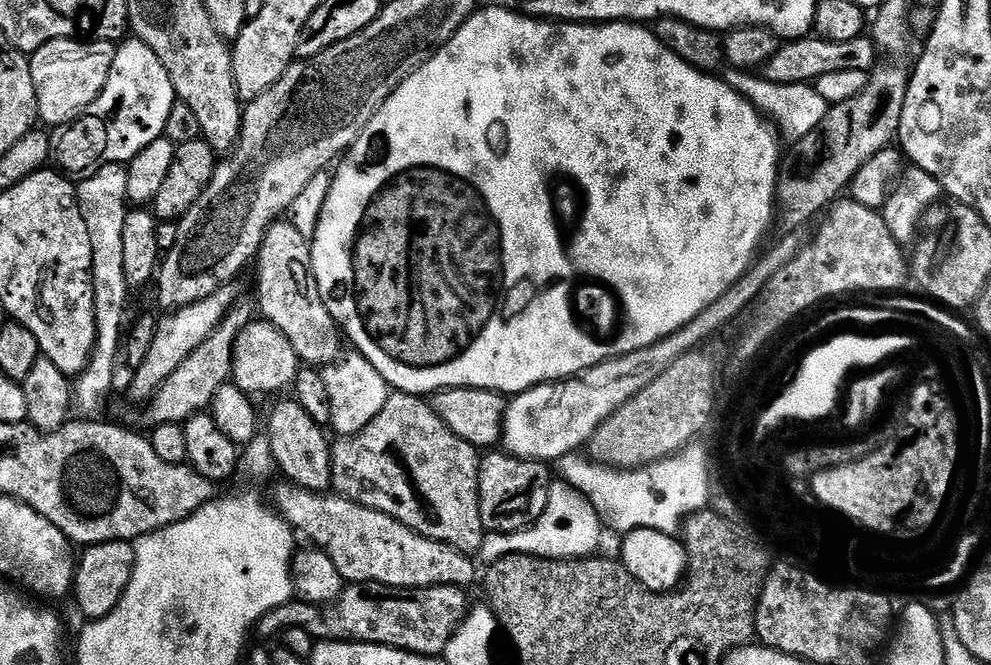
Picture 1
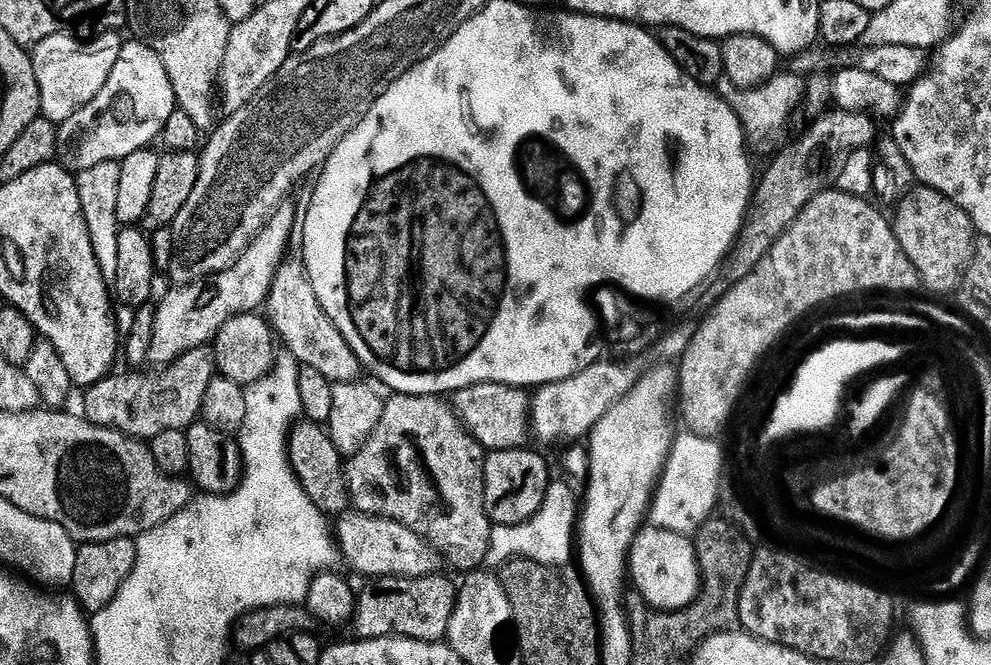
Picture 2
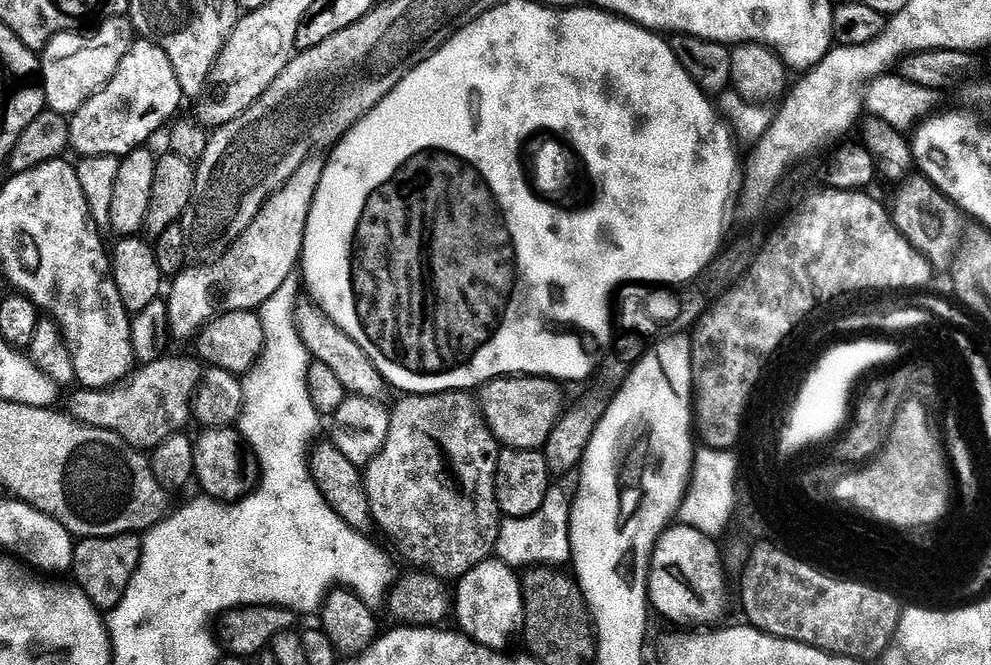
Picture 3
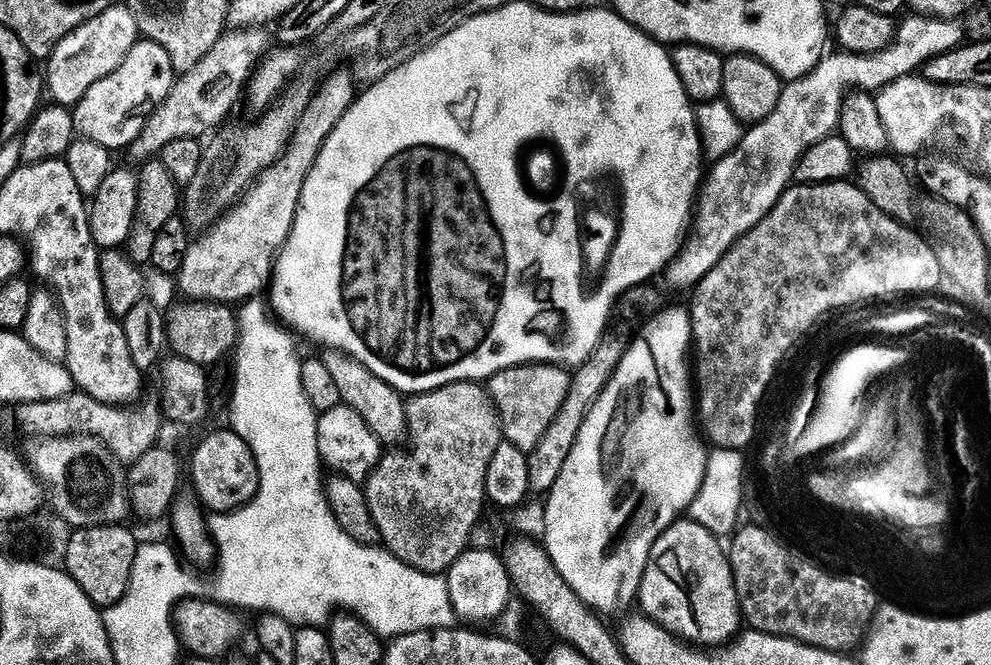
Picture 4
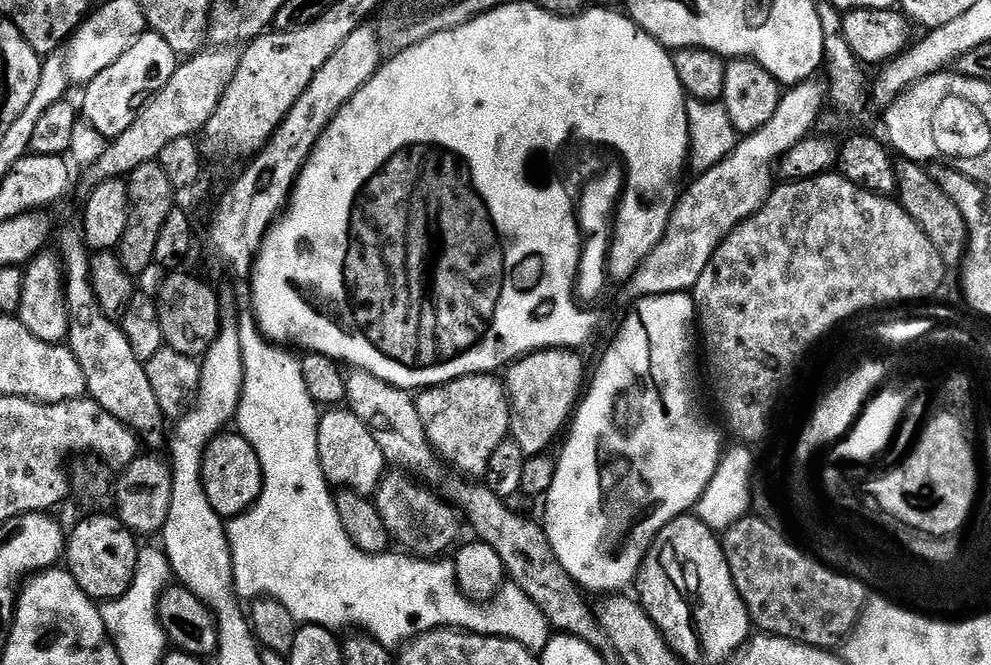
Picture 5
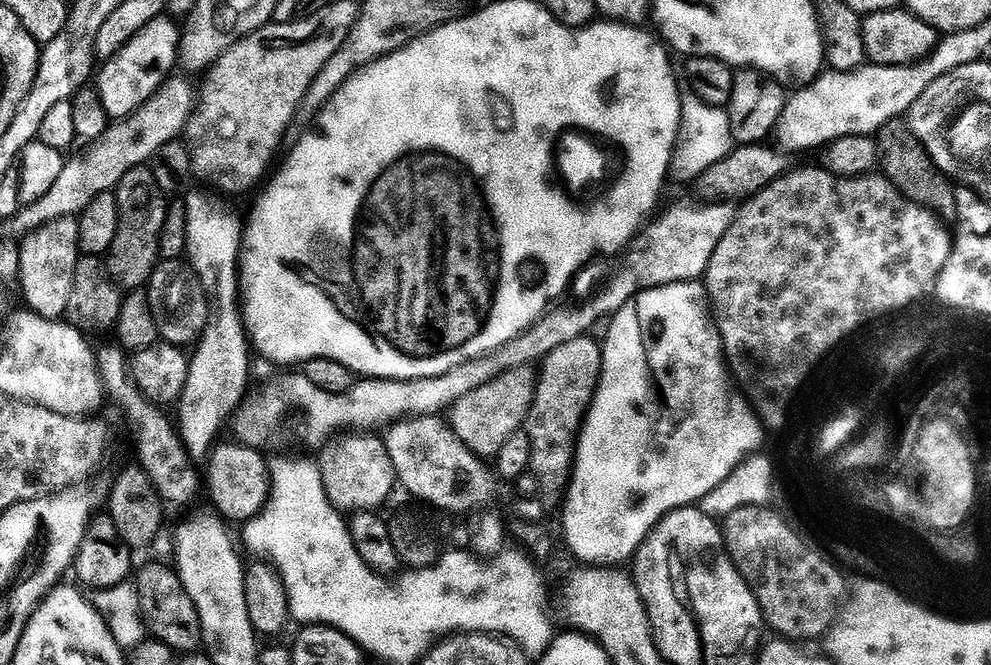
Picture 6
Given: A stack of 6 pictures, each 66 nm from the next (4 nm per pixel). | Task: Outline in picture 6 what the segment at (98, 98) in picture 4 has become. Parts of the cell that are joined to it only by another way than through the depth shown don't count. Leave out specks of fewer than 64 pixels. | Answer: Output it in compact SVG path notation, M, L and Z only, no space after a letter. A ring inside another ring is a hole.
M161 18L147 24L125 48L118 50L118 54L103 61L104 69L101 72L99 69L98 80L100 76L101 82L104 83L104 90L99 93L99 97L101 106L113 121L124 120L130 114L137 112L169 80L173 75L172 67L175 69L178 64L181 37L181 29L176 29L167 18Z

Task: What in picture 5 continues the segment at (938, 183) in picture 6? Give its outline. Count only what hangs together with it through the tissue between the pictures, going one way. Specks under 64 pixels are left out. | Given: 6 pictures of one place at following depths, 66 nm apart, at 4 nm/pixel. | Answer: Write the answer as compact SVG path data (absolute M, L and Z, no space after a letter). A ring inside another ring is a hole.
M903 161L897 167L898 200L933 242L947 267L959 267L969 249L968 227L958 206L934 182L931 173L915 161Z

